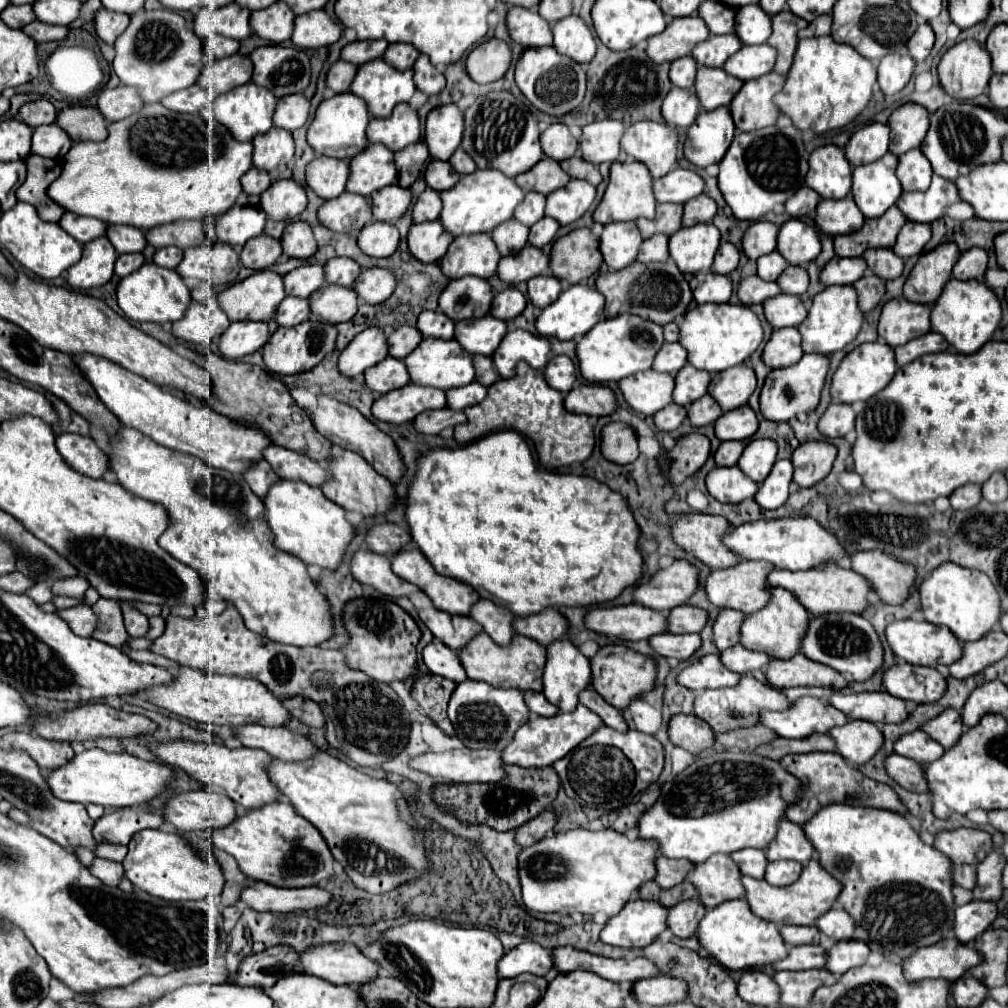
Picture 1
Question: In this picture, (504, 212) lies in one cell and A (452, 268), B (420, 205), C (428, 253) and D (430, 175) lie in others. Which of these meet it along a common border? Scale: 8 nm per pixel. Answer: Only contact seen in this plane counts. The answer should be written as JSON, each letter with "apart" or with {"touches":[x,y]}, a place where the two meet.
{"A":{"touches":[471,233]},"B":{"touches":[441,206]},"C":{"touches":[445,229]},"D":{"touches":[453,186]}}

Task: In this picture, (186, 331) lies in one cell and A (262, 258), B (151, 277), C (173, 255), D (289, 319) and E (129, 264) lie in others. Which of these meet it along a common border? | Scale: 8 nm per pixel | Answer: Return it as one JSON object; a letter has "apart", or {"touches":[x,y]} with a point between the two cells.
{"A":"apart","B":{"touches":[182,315]},"C":"apart","D":"apart","E":"apart"}

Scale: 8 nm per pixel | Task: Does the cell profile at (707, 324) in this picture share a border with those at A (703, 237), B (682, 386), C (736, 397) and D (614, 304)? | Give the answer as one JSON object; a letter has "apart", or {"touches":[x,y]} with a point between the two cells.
{"A":"apart","B":{"touches":[698,367]},"C":{"touches":[729,367]},"D":{"touches":[684,313]}}

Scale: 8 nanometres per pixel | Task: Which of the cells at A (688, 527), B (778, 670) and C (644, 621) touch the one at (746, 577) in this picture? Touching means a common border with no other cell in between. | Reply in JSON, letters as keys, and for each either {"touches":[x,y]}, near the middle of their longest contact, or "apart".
{"A":{"touches":[728,567]},"B":"apart","C":"apart"}

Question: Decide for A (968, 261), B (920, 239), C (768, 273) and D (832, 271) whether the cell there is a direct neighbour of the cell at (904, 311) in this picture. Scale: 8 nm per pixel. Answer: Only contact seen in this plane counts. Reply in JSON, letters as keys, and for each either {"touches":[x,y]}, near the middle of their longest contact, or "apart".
{"A":"apart","B":"apart","C":"apart","D":"apart"}

